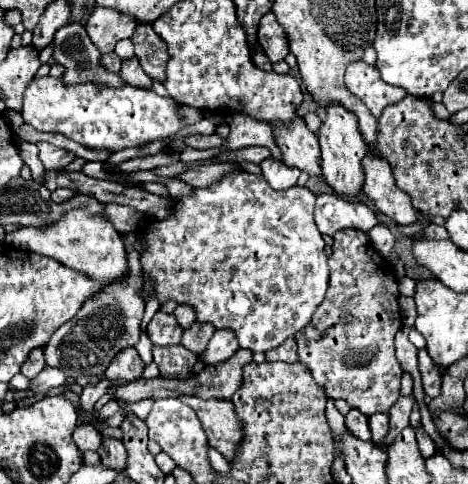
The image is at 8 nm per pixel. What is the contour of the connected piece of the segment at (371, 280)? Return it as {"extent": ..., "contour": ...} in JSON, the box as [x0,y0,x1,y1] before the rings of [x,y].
{"extent":[295,229,403,415],"contour":[[[345,229],[339,231],[333,239],[333,253],[329,257],[329,291],[325,301],[317,307],[311,323],[295,335],[299,347],[297,355],[299,361],[311,371],[315,383],[325,389],[327,397],[345,399],[349,407],[359,409],[363,415],[373,415],[377,411],[387,413],[387,409],[391,409],[391,405],[395,405],[395,401],[399,399],[399,385],[403,375],[393,347],[395,333],[401,329],[397,277],[393,265],[379,257],[379,253],[371,247],[367,233]]]}

